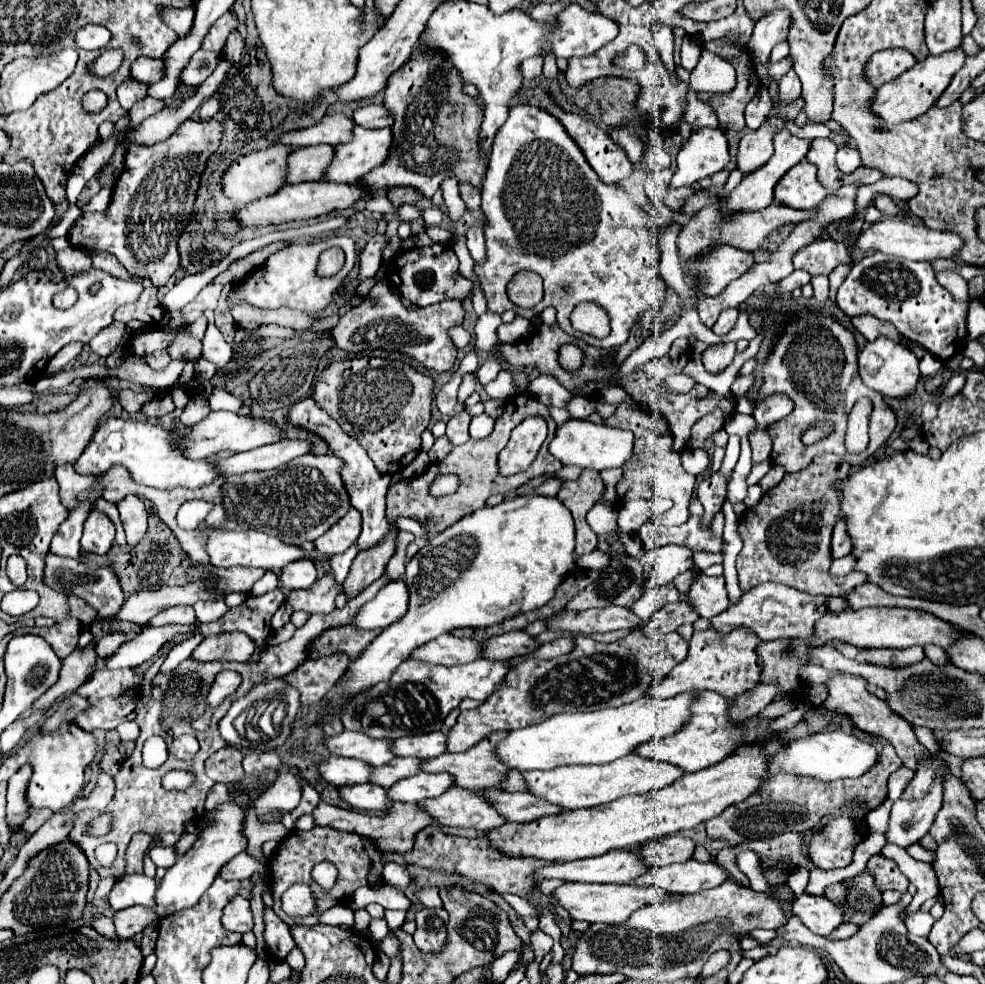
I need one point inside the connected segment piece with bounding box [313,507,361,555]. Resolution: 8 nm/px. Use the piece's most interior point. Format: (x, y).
(344, 533)

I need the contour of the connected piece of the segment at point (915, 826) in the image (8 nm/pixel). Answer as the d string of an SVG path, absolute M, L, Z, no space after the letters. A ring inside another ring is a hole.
M925 753L925 757L921 757L921 761L917 763L917 771L915 777L909 781L909 785L905 787L903 795L893 803L891 809L891 827L887 831L887 841L901 845L901 847L909 847L913 843L917 843L923 835L929 833L933 819L937 817L937 809L941 809L941 801L943 801L943 777L945 771L949 769L949 763L939 755L939 753Z

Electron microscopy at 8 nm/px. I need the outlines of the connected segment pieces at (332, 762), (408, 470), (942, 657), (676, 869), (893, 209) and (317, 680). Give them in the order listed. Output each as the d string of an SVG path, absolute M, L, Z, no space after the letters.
M329 757L317 765L317 771L323 779L331 785L353 785L353 783L367 783L369 781L369 763L345 757Z
M421 451L405 469L403 469L403 477L405 479L411 479L411 477L417 477L417 475L421 475L427 467L429 467L429 457L427 457L427 453L425 451Z
M925 647L925 655L929 661L933 661L935 665L949 665L949 655L939 647L939 649L933 649L933 647Z
M695 859L685 863L675 863L667 867L651 869L649 873L637 877L633 885L653 885L675 893L697 893L701 889L711 889L721 885L727 873L717 863L697 863Z
M879 195L877 199L873 199L873 205L875 205L881 213L891 213L891 215L897 215L897 213L899 213L897 205L895 205L887 195Z
M333 653L325 657L311 659L303 663L297 671L285 675L285 681L299 691L301 707L303 705L317 705L339 681L345 667L351 663L347 653Z

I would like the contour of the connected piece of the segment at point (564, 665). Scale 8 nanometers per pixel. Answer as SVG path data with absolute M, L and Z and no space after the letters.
M633 629L627 637L615 641L615 643L597 643L589 635L575 635L573 637L573 651L561 657L553 659L537 659L537 657L527 657L517 667L507 675L505 685L493 693L485 703L481 703L477 709L471 711L461 711L455 727L449 731L447 739L447 751L457 753L465 751L477 741L485 739L493 731L513 731L529 725L537 725L551 715L563 713L563 711L597 711L605 707L621 707L631 701L637 701L645 697L649 685L661 681L665 673L669 673L675 665L679 665L689 651L689 643L677 633L657 633L657 637L645 637L641 629Z

